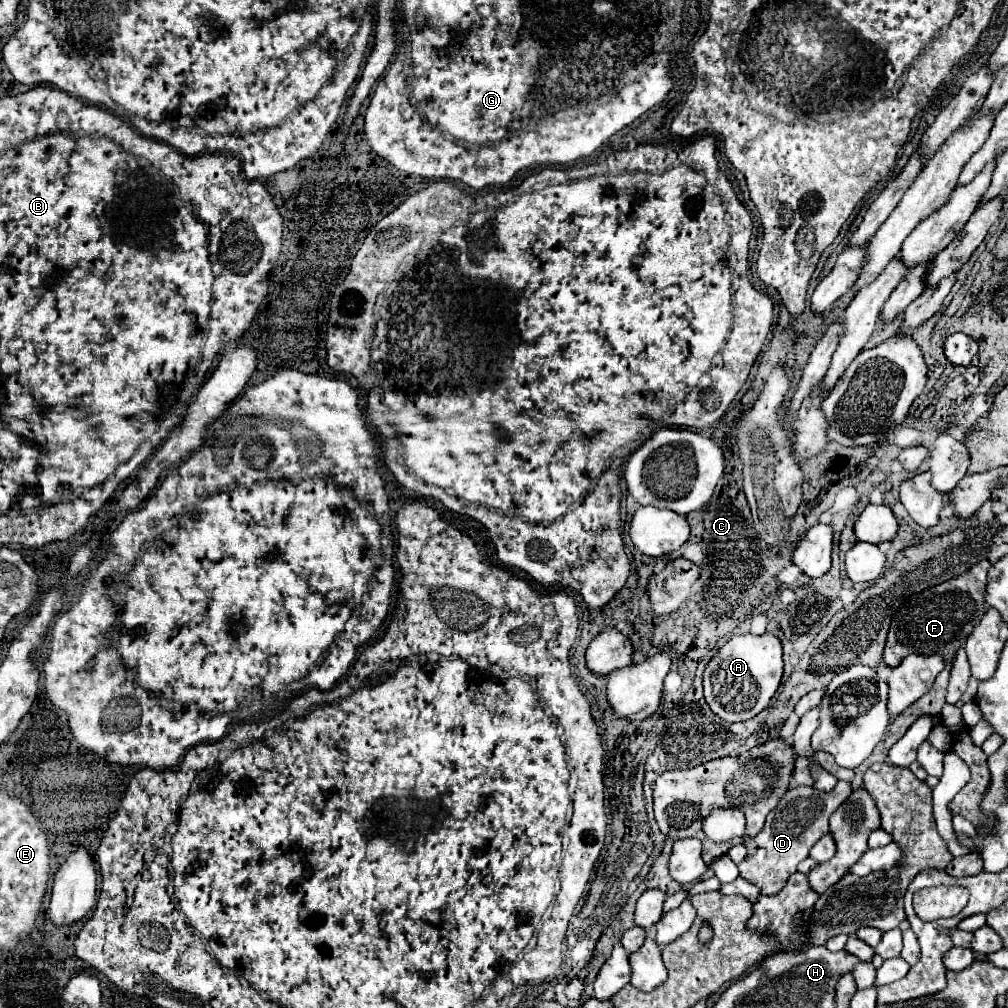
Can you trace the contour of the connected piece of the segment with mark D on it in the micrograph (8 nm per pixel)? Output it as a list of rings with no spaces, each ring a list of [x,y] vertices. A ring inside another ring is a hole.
[[[838,782],[832,792],[820,792],[810,786],[794,786],[790,788],[778,806],[766,816],[764,828],[756,836],[744,836],[744,846],[748,850],[746,858],[738,864],[740,876],[758,886],[762,894],[772,896],[784,888],[788,878],[796,872],[798,862],[808,858],[810,848],[828,832],[828,818],[832,812],[850,796],[850,782]]]

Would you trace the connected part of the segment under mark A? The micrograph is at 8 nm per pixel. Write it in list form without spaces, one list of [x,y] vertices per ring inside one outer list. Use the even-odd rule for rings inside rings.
[[[766,632],[762,636],[732,636],[708,662],[704,670],[704,698],[710,710],[728,722],[758,716],[772,700],[782,678],[782,644]]]

